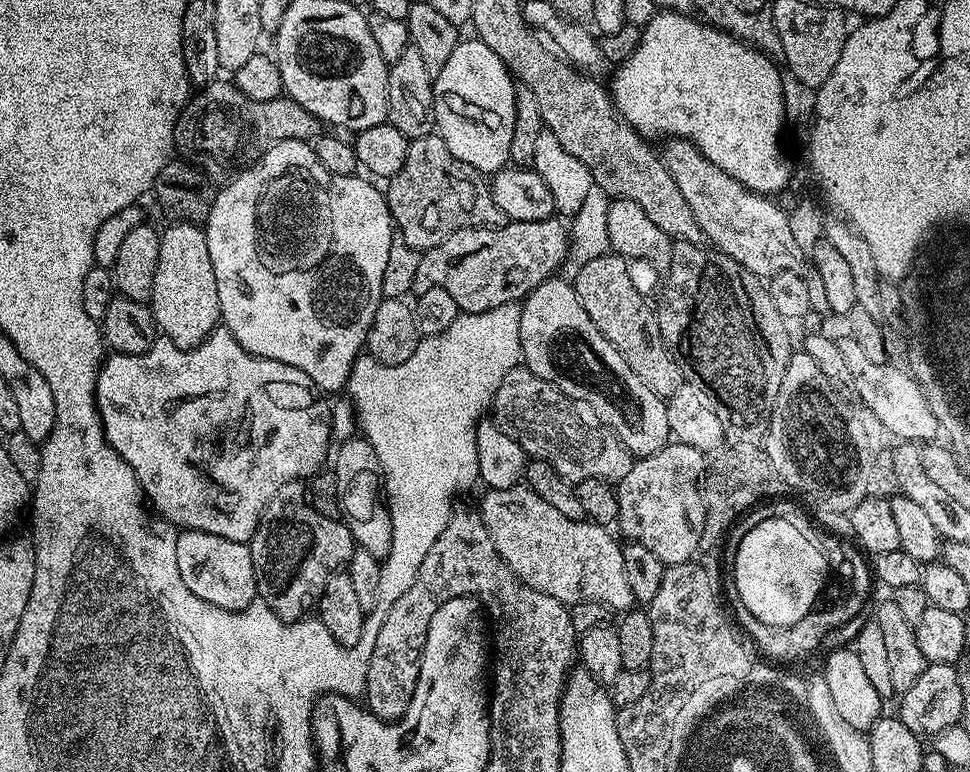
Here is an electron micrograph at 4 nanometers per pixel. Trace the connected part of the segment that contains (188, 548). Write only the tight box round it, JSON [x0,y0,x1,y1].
[176,531,257,612]

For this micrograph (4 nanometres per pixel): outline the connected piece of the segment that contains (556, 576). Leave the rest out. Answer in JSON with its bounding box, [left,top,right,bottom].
[478,486,634,610]

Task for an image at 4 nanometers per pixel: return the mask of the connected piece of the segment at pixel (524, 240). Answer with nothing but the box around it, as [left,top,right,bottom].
[412,218,570,312]

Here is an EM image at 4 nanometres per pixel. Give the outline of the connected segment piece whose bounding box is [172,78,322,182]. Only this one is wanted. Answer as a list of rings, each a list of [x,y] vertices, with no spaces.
[[[217,78],[203,85],[180,111],[172,138],[181,157],[195,164],[209,180],[220,182],[261,160],[278,142],[312,142],[321,132],[322,121],[310,114],[310,110],[298,106],[298,102],[287,98],[254,102],[238,91],[235,83],[227,84],[224,78]]]

